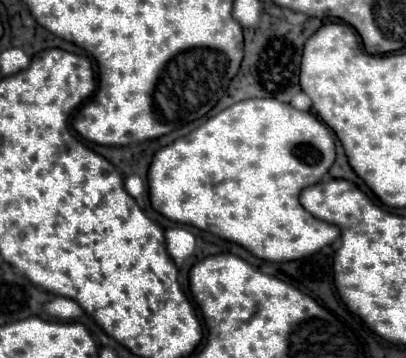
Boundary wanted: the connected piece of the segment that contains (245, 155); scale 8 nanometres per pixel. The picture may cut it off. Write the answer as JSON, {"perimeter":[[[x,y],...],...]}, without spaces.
{"perimeter":[[[276,99],[240,101],[204,125],[160,149],[148,169],[150,203],[156,211],[176,223],[194,225],[226,241],[246,247],[264,261],[294,261],[318,253],[330,245],[340,229],[332,223],[312,217],[300,205],[300,191],[322,179],[336,159],[336,145],[330,129],[308,111],[298,111]]]}

